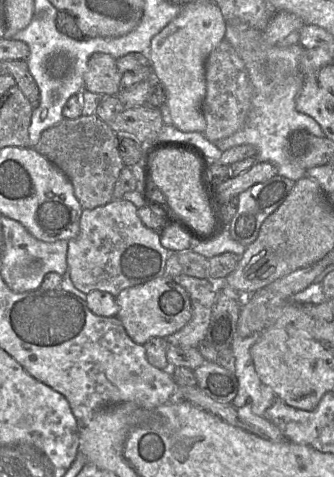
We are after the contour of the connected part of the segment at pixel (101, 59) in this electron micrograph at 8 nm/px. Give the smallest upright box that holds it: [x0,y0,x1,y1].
[83,53,121,96]

